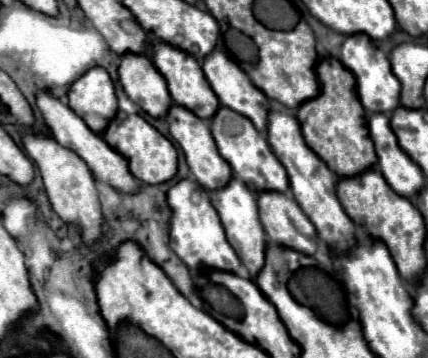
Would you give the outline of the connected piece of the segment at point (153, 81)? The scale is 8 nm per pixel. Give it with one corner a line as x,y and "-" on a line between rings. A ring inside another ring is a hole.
125,53
117,67
119,83
133,103
151,117
163,117
173,99
167,91
167,81
155,69
145,53

